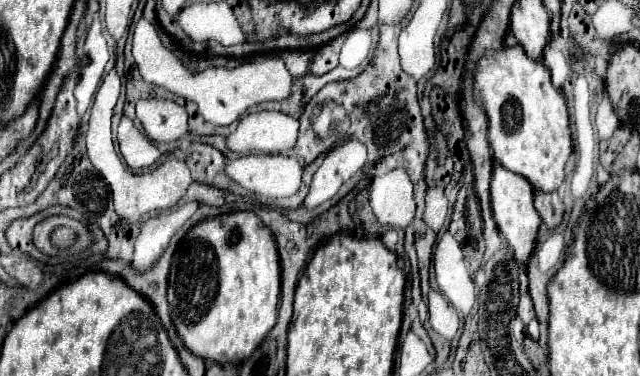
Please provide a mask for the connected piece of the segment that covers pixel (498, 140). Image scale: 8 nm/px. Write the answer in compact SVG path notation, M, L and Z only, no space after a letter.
M521 44L505 46L499 52L487 52L475 72L475 98L489 116L489 142L493 158L509 172L525 176L535 190L555 192L565 180L565 164L573 152L573 142L567 104L563 92L551 84L549 68L545 68L543 62L531 60Z

